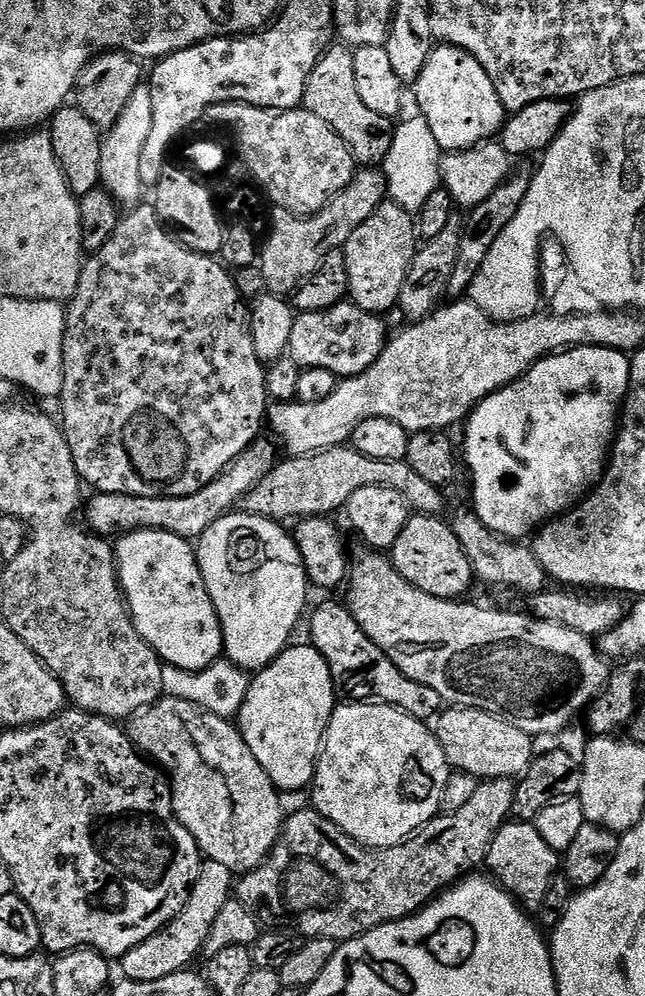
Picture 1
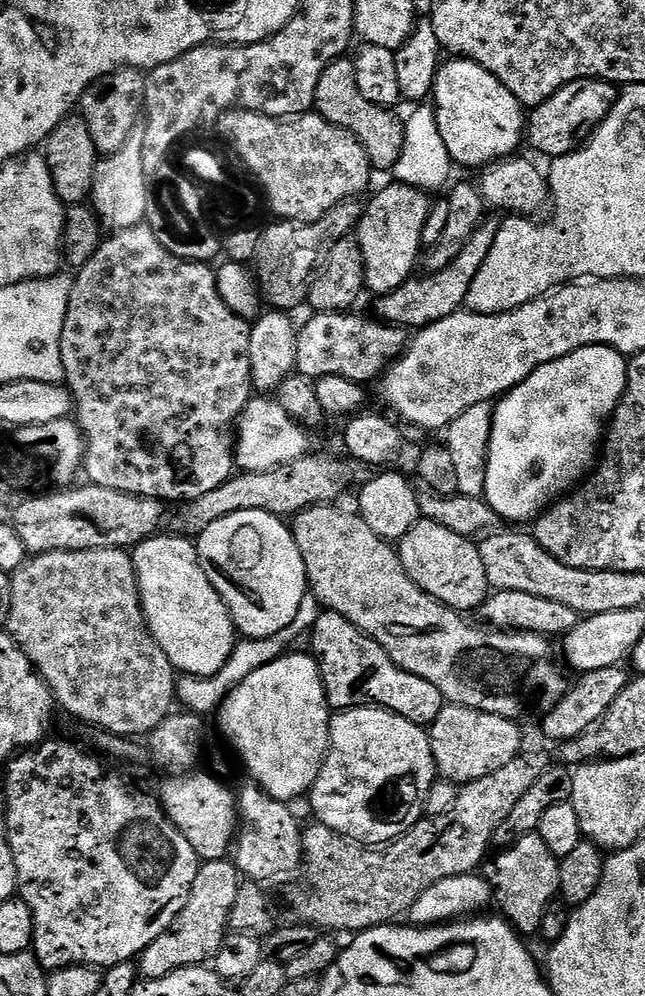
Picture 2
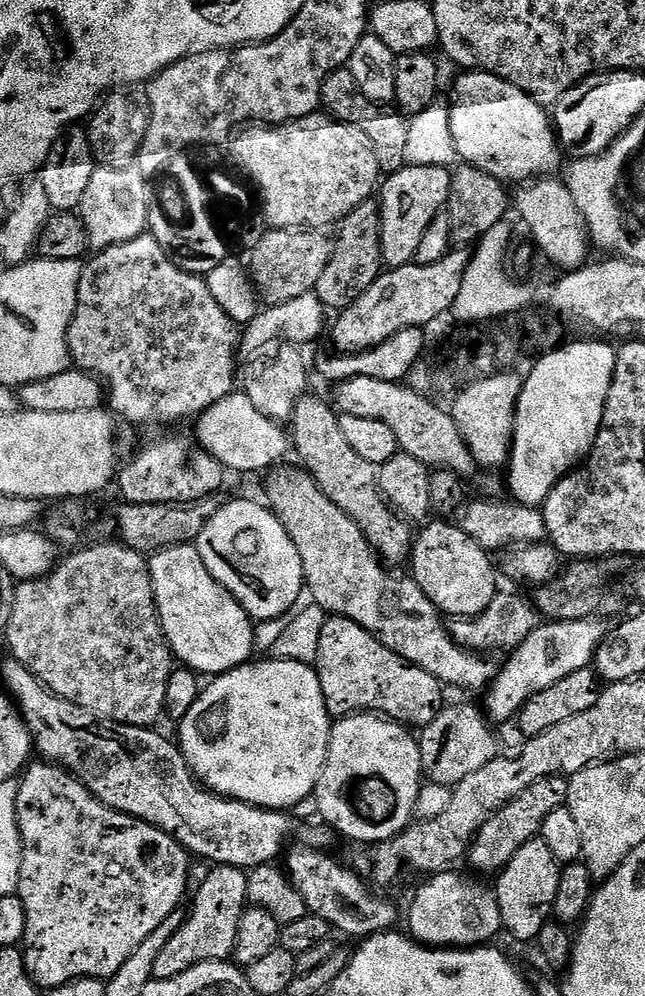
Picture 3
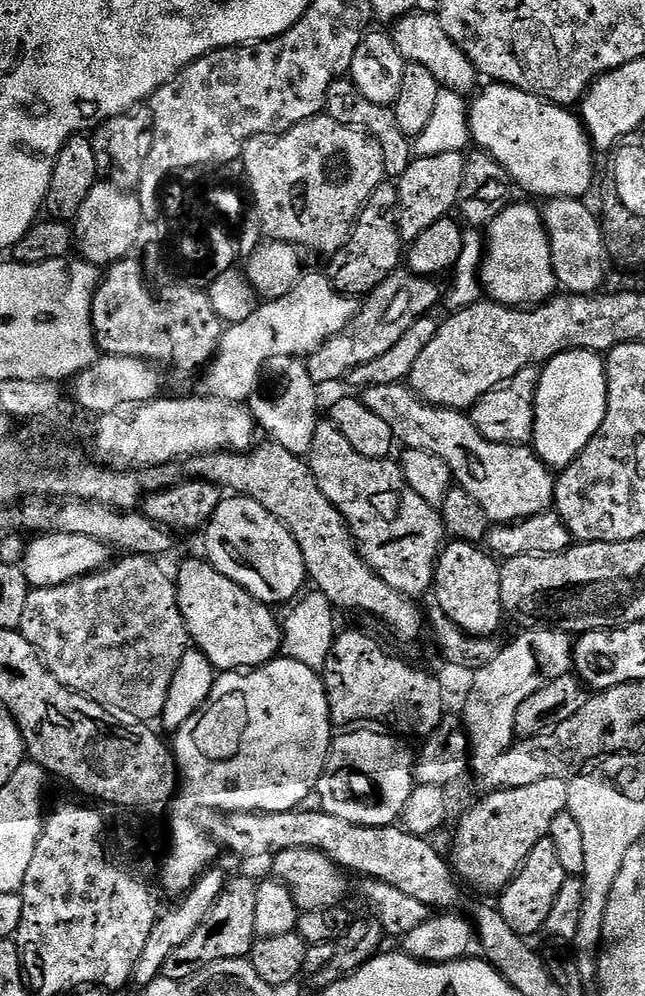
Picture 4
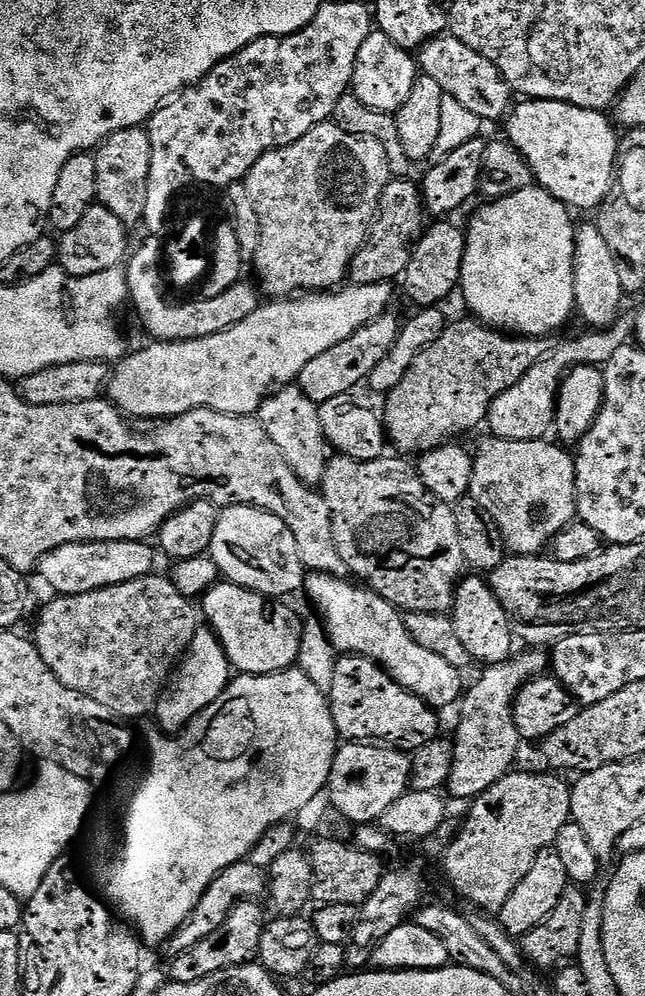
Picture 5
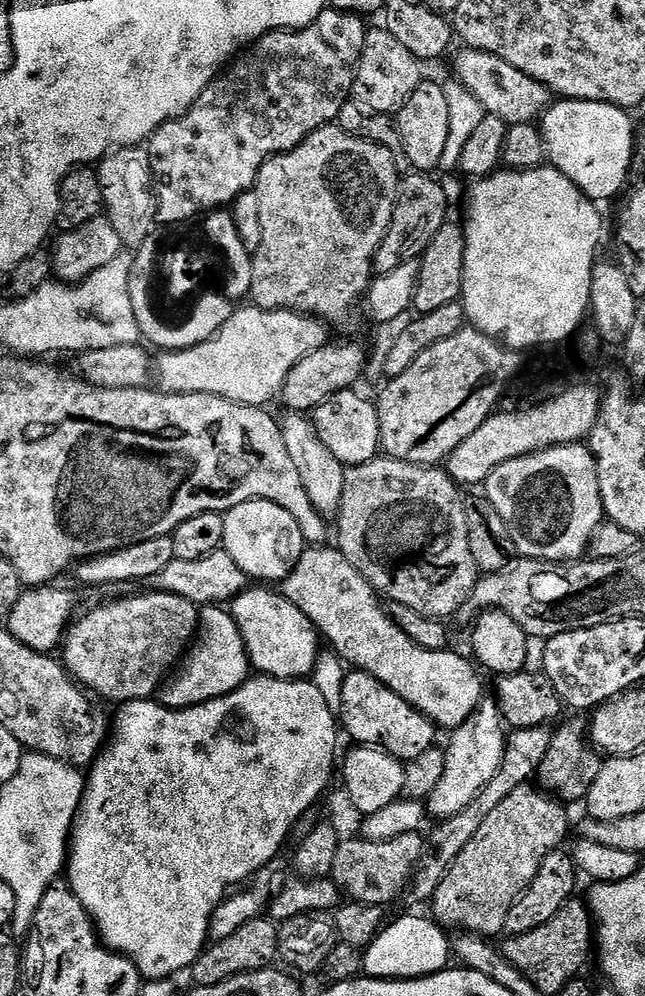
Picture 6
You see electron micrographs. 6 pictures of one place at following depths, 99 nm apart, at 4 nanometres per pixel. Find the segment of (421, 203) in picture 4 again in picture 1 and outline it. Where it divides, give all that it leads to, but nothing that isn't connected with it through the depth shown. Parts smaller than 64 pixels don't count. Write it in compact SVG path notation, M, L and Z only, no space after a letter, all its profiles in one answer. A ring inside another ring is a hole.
M385 200L374 214L354 230L343 246L347 264L349 297L360 309L385 314L399 303L402 282L416 253L415 219L396 201Z

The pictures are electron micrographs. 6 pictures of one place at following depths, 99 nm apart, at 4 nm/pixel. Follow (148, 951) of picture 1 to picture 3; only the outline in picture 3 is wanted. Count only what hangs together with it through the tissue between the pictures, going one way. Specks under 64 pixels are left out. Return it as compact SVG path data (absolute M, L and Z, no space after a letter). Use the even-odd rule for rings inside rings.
M225 864L213 867L213 872L200 884L196 897L192 900L192 909L187 909L182 926L162 946L162 954L154 962L153 977L157 980L174 978L196 964L211 960L228 960L236 951L239 924L248 902L248 872L243 868L231 868Z

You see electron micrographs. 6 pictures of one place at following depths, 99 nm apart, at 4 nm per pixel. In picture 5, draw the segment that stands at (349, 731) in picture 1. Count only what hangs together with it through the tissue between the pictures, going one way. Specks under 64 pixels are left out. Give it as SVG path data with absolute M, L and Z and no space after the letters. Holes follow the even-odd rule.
M344 742L337 747L327 789L333 809L359 826L379 821L380 816L409 791L411 779L411 759L400 749L376 742Z

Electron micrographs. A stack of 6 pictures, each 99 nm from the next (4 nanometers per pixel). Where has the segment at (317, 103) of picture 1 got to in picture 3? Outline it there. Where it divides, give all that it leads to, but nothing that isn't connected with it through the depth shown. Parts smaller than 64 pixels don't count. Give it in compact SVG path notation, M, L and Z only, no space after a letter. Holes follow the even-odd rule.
M346 66L336 68L324 77L320 108L333 120L339 120L340 123L350 126L358 126L358 130L362 130L362 134L366 134L366 138L370 138L372 149L380 163L381 173L393 173L405 166L408 120L399 111L376 104L370 98L366 98L366 94L362 94L362 90L358 90L358 82L354 82L354 74L350 74L350 70Z

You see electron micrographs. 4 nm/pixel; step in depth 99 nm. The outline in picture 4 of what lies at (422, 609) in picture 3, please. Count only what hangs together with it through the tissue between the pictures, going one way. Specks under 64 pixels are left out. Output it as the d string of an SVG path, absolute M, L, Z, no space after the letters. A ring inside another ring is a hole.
M260 442L246 452L209 452L207 454L191 457L184 468L184 476L204 481L205 484L214 484L221 490L231 490L241 496L248 496L254 502L263 506L270 515L283 522L288 528L288 533L296 539L300 547L300 553L304 555L304 571L307 579L312 580L315 587L329 599L337 609L357 608L360 612L369 612L372 616L378 616L385 620L398 635L404 640L416 640L420 631L425 631L426 616L415 599L404 596L393 586L388 586L382 580L379 573L371 568L359 552L356 551L356 541L352 539L352 531L348 529L348 523L342 518L342 514L318 490L318 482L314 478L311 468L301 457L290 454L280 444Z

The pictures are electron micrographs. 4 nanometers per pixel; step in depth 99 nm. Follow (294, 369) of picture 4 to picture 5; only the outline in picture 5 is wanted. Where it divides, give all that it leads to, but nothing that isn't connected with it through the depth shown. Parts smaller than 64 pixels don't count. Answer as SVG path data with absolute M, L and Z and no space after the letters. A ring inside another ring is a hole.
M280 386L264 397L260 403L258 419L262 430L270 434L274 446L282 450L282 458L294 470L294 474L303 484L316 486L326 474L326 466L330 459L330 445L324 437L320 409L299 386Z

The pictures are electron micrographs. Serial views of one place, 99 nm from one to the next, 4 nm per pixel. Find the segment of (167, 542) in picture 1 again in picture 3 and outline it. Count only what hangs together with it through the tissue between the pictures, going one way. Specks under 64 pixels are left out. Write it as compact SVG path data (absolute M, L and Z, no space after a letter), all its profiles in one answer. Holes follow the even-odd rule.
M195 543L175 544L151 553L148 569L164 637L172 647L173 657L183 667L215 678L253 659L252 652L256 648L254 621L212 577L210 570L206 570L206 562L202 562L202 554L198 554Z

